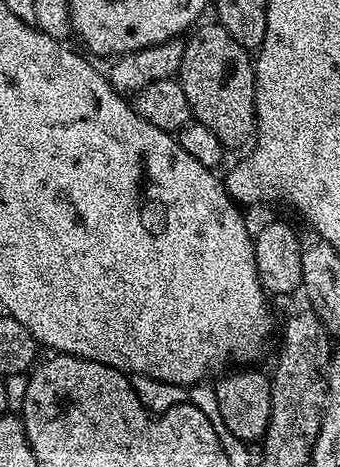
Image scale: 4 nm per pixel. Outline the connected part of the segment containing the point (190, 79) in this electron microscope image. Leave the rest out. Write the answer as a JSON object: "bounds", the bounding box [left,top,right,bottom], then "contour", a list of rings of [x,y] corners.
{"bounds":[177,23,255,150],"contour":[[[217,23],[202,25],[186,38],[177,80],[181,91],[185,91],[185,99],[189,99],[192,118],[209,127],[209,131],[221,139],[224,150],[239,149],[255,135],[253,57],[248,49],[237,43],[237,39],[233,39],[233,35],[229,35],[229,31],[225,31],[225,27]]]}

